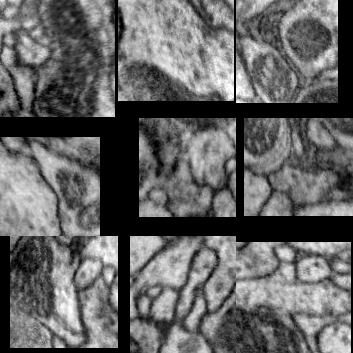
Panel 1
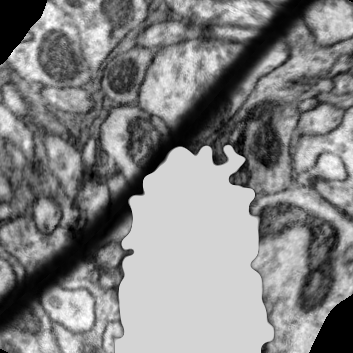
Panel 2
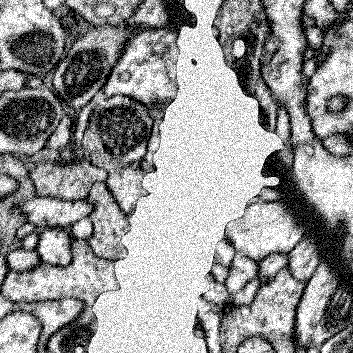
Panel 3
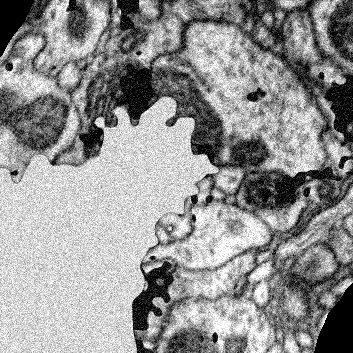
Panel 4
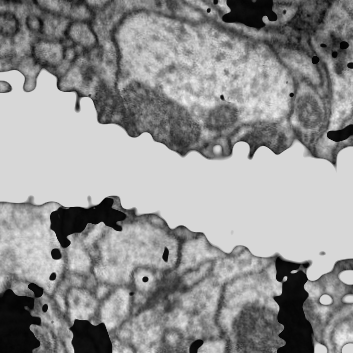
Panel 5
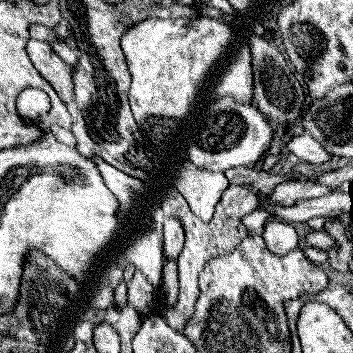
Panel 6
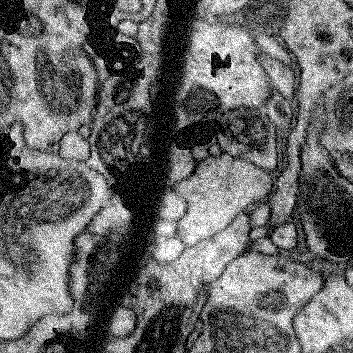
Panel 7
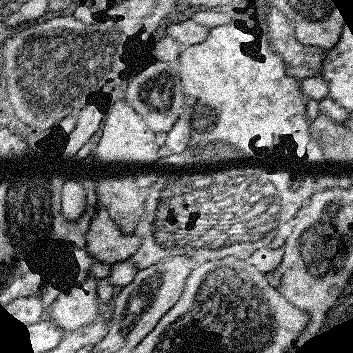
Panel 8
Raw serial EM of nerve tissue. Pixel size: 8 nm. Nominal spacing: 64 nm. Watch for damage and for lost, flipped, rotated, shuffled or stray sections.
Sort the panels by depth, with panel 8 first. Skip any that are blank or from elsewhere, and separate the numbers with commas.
8, 7, 4, 5, 2, 6, 1, 3

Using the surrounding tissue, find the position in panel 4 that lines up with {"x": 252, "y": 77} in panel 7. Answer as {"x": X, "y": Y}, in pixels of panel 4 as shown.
{"x": 312, "y": 157}

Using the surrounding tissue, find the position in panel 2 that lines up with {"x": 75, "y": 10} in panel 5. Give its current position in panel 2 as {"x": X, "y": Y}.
{"x": 334, "y": 64}

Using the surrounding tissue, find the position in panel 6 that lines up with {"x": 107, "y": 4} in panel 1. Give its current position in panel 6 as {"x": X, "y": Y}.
{"x": 112, "y": 27}

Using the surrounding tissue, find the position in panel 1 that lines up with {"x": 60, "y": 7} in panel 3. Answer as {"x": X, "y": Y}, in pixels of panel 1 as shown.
{"x": 285, "y": 1}

